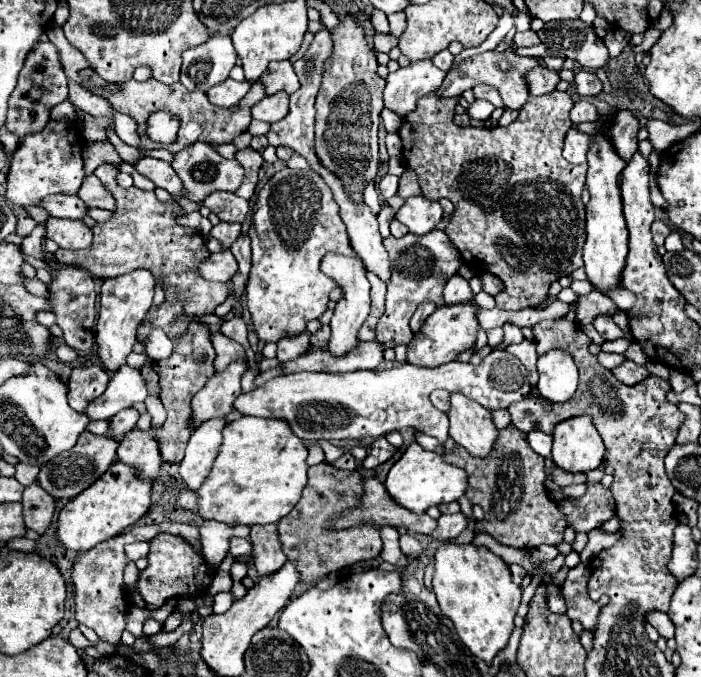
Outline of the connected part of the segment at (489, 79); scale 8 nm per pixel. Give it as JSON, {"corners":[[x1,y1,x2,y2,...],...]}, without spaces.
{"corners":[[504,50,504,52,482,52,482,54,476,54,476,56,470,56,470,58,460,60,446,74,444,84,438,90,438,94,446,96,446,98,458,96,464,90,470,90,470,88,474,88,476,84,482,82,482,84,494,86,500,92,500,96,504,100,504,108,520,110,524,106,524,102,528,100,528,86,524,82,524,74,526,74,526,70,532,70,534,66,538,66,538,60,536,58,524,58,524,56,514,54,512,50]]}

